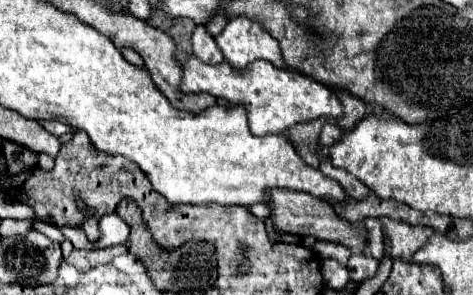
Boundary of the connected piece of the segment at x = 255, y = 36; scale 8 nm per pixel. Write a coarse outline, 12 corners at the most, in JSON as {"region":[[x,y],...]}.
{"region":[[230,19],[216,43],[232,67],[256,59],[286,67],[258,21]]}

